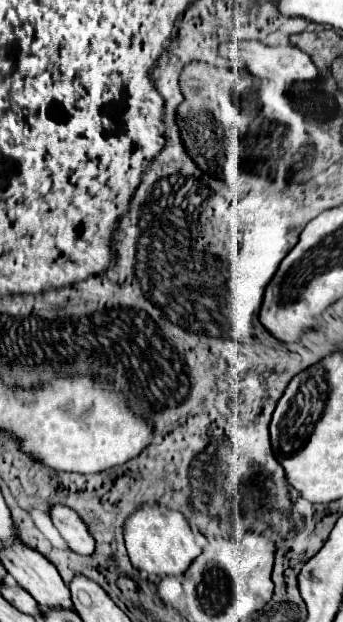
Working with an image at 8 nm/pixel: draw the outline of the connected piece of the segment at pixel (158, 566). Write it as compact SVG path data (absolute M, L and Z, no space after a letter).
M143 506L137 514L131 514L125 522L125 546L131 564L137 570L159 576L181 576L191 566L191 562L201 554L201 548L193 540L193 532L177 510L167 510L161 506Z

